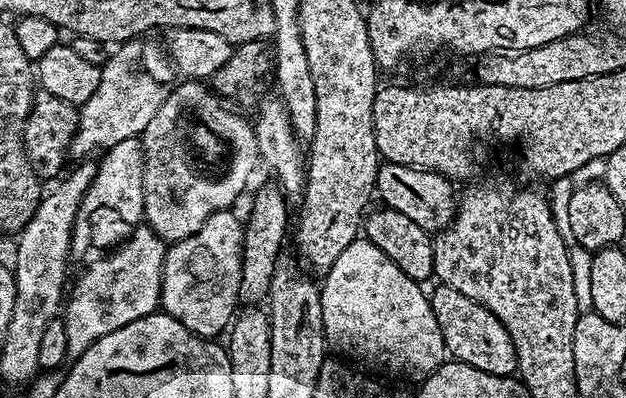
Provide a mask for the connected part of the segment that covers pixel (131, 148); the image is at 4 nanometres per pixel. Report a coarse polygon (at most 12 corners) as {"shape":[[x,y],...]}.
{"shape":[[144,143],[103,151],[74,242],[115,248],[144,222]]}

